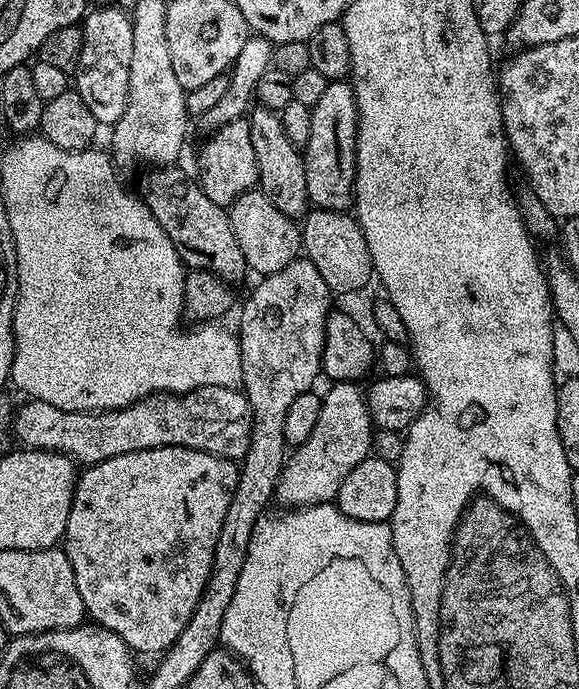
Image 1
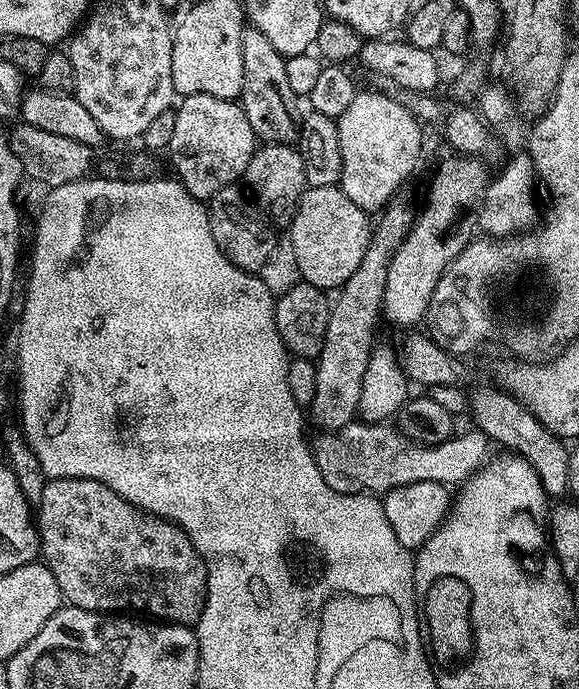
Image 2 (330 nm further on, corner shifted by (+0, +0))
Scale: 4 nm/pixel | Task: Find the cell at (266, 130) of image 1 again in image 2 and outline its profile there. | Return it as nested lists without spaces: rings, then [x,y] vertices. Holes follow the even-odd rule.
[[[251,26],[245,27],[242,34],[242,70],[244,81],[238,103],[244,109],[246,118],[250,118],[257,141],[295,145],[300,139],[302,120],[299,115],[296,117],[298,97],[294,90],[290,90],[290,81],[286,78],[286,58],[274,50],[262,30]]]

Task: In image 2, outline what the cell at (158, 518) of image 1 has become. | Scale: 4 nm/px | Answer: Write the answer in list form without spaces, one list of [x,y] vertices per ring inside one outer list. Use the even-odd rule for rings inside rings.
[[[48,480],[42,490],[42,500],[38,511],[35,513],[34,524],[38,529],[40,537],[43,563],[47,564],[48,569],[54,574],[54,578],[60,587],[61,597],[71,607],[81,608],[87,612],[103,612],[105,614],[124,614],[127,612],[140,614],[136,612],[145,612],[146,615],[153,616],[151,618],[153,621],[165,624],[186,624],[192,626],[199,620],[204,609],[204,601],[209,599],[208,571],[198,554],[198,550],[194,550],[188,535],[172,521],[164,520],[160,516],[151,516],[150,513],[143,512],[142,509],[134,507],[130,502],[126,502],[126,498],[114,494],[114,490],[102,486],[102,482],[94,482],[93,480]]]

